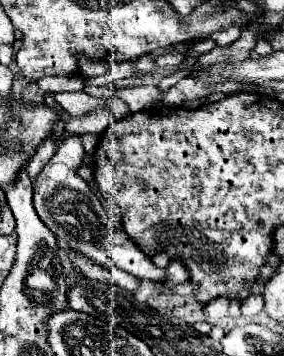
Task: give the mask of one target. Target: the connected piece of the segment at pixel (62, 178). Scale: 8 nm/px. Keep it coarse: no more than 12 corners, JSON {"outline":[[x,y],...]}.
{"outline":[[80,135],[32,179],[40,219],[106,269],[164,283],[78,175]]}

